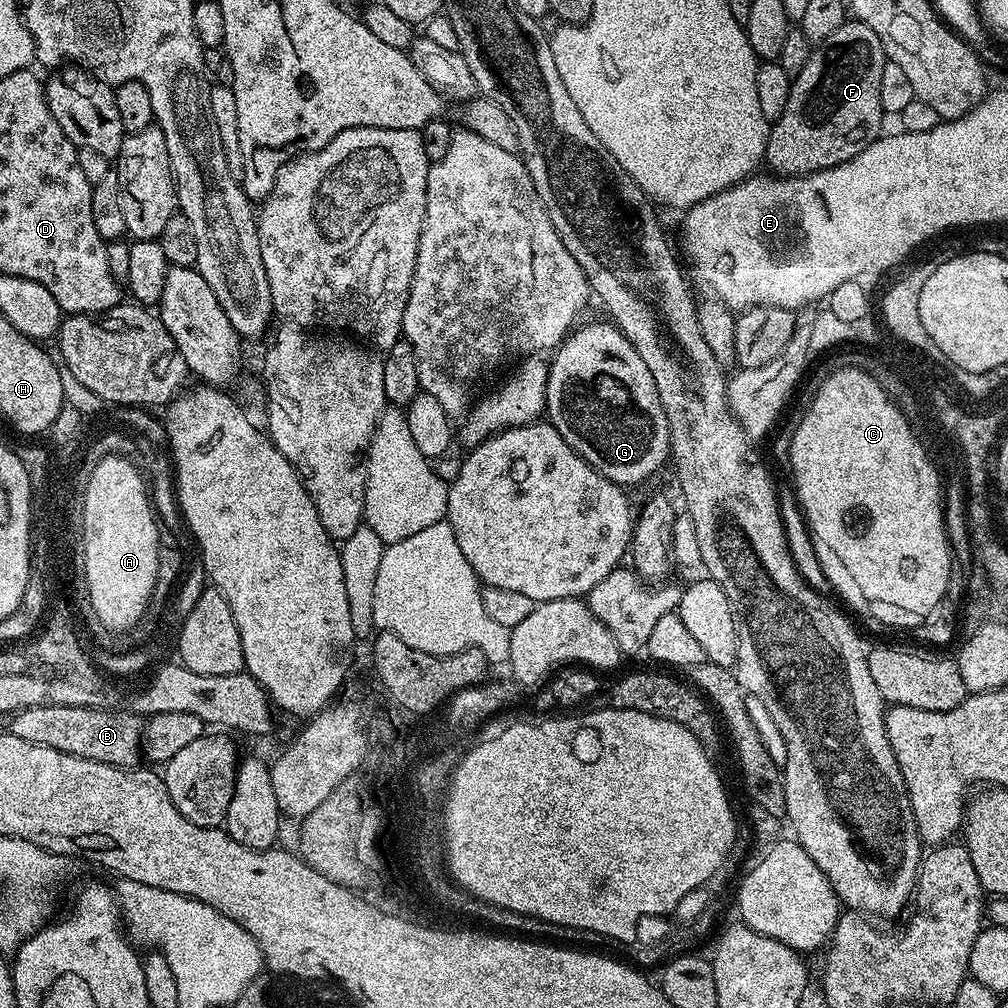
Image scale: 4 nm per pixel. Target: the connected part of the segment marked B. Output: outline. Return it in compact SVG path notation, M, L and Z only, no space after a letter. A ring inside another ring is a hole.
M43 704L27 708L11 717L11 735L27 744L50 746L53 752L74 754L78 760L106 762L114 768L134 768L142 760L142 741L145 721L131 711L108 712L102 707L97 712L86 712L82 706L54 706Z

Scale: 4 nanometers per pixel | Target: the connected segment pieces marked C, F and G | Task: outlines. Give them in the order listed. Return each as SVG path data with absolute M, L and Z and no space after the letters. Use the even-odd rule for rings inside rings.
M860 367L838 369L836 373L829 374L825 380L819 381L817 388L820 389L817 390L812 405L805 410L804 417L797 422L796 429L792 432L792 441L788 444L792 480L796 483L795 499L804 513L813 537L823 547L834 550L834 554L842 558L842 563L850 570L858 590L869 601L885 600L891 605L914 610L915 615L921 618L946 597L944 580L948 580L948 557L951 555L940 542L940 504L936 504L936 476L932 476L932 468L928 468L928 460L924 460L924 452L920 452L919 446L912 444L912 436L908 436L908 428L904 428L904 420L896 416L896 408L892 408L892 404L884 400L884 388L876 381L871 371L865 371Z
M855 18L845 19L844 24L838 26L838 30L834 30L834 34L830 34L830 38L819 41L819 43L813 47L806 66L802 66L800 73L793 79L790 98L786 98L786 110L782 110L780 117L769 127L768 141L764 147L764 160L766 164L772 167L769 169L784 178L790 176L806 176L810 172L821 172L830 166L838 166L842 162L854 158L867 144L877 139L882 132L880 123L886 119L886 113L882 106L882 97L878 95L878 82L882 78L882 66L884 65L885 59L884 47L878 38L878 34L874 34L874 30L870 30L870 26L866 26L862 21Z
M605 322L579 328L555 349L556 357L551 357L544 395L547 419L564 441L607 480L621 486L640 484L666 464L670 456L668 423L658 386L654 386L654 377L646 362L638 358L638 350L634 350L615 324Z

